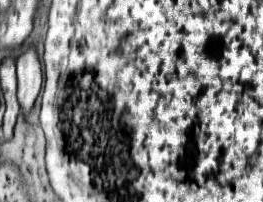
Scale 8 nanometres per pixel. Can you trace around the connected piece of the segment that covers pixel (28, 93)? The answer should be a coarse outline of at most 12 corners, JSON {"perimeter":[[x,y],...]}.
{"perimeter":[[35,47],[17,57],[17,99],[27,117],[41,89]]}

